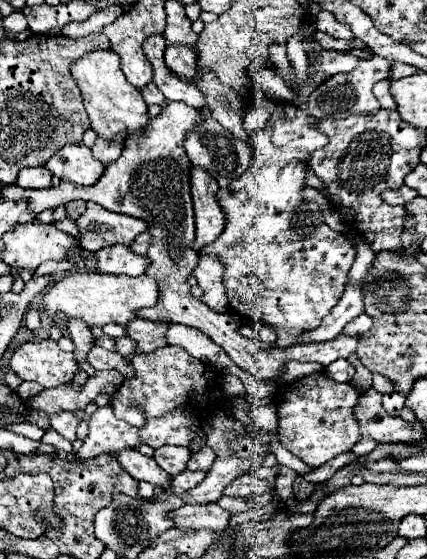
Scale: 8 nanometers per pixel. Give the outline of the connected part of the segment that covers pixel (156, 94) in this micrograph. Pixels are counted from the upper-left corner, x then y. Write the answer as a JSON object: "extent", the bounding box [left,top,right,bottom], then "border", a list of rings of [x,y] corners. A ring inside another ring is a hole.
{"extent":[140,82,166,106],"border":[[[150,82],[150,84],[146,84],[140,92],[142,92],[142,96],[144,96],[146,104],[160,104],[160,106],[162,106],[162,104],[164,104],[164,100],[166,100],[166,98],[164,98],[164,94],[162,94],[162,92],[156,88],[156,84],[152,84],[152,82]]]}

